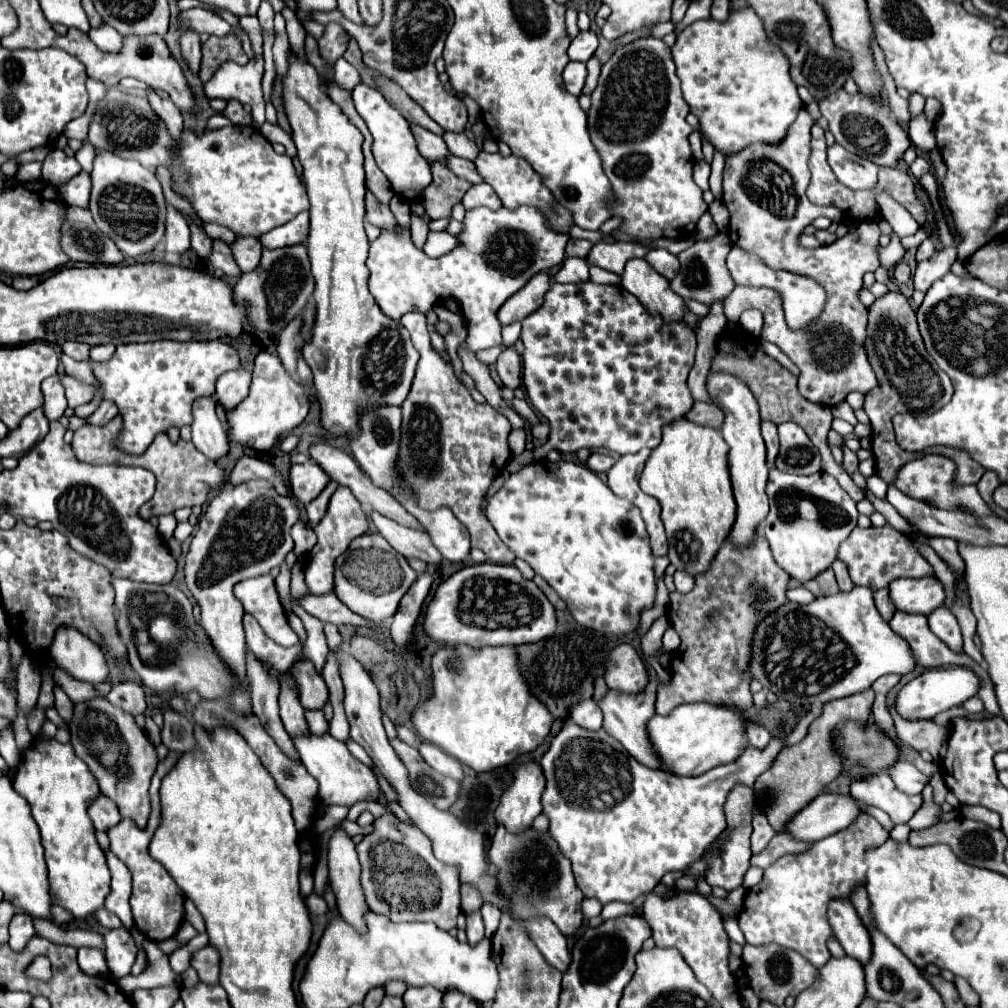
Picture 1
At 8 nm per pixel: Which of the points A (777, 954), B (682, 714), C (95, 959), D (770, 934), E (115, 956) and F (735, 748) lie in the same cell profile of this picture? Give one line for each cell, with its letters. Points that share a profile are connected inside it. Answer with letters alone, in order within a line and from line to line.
A
B F
C
D
E

